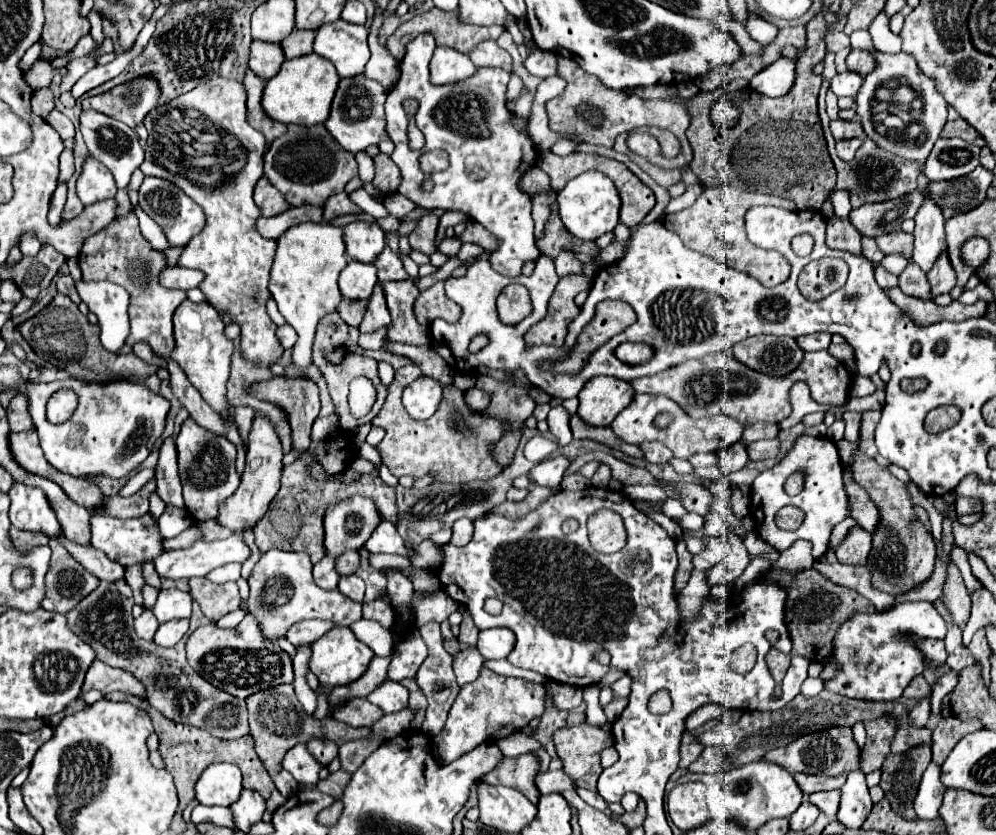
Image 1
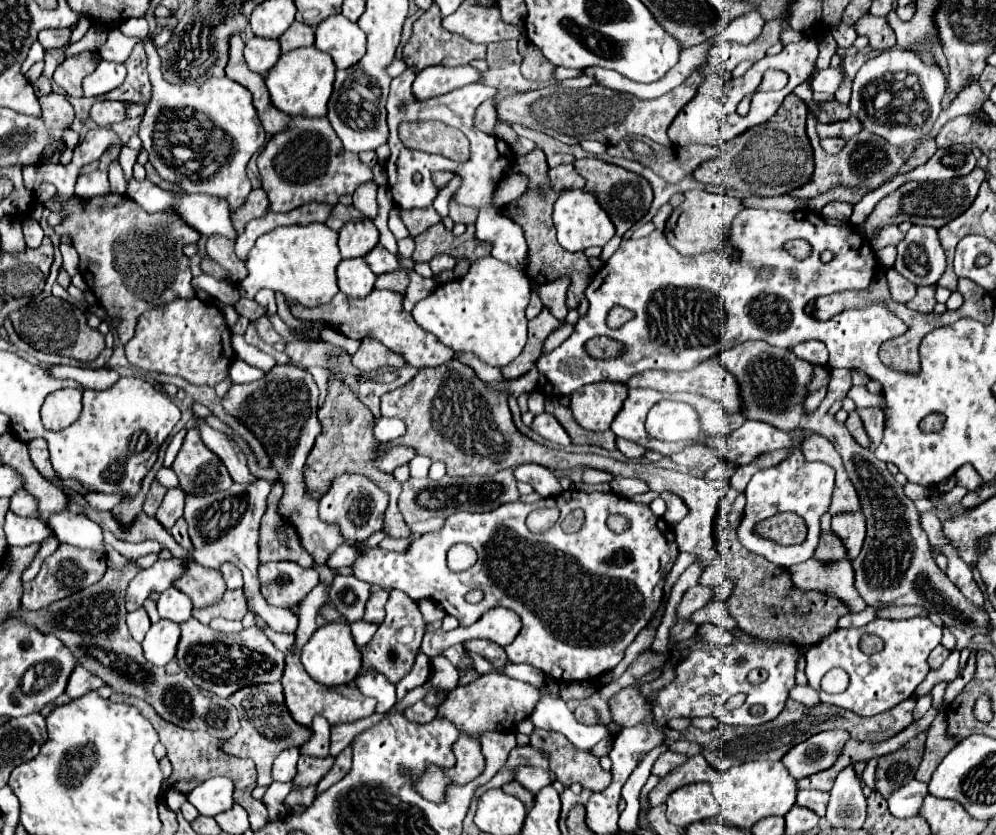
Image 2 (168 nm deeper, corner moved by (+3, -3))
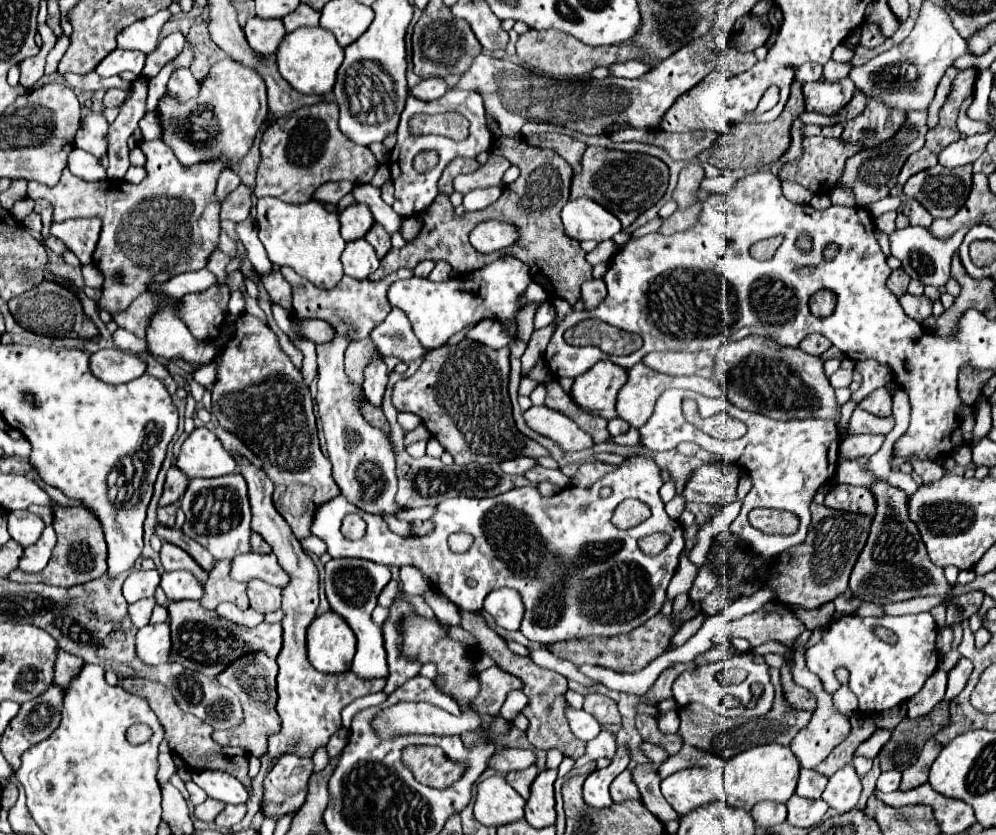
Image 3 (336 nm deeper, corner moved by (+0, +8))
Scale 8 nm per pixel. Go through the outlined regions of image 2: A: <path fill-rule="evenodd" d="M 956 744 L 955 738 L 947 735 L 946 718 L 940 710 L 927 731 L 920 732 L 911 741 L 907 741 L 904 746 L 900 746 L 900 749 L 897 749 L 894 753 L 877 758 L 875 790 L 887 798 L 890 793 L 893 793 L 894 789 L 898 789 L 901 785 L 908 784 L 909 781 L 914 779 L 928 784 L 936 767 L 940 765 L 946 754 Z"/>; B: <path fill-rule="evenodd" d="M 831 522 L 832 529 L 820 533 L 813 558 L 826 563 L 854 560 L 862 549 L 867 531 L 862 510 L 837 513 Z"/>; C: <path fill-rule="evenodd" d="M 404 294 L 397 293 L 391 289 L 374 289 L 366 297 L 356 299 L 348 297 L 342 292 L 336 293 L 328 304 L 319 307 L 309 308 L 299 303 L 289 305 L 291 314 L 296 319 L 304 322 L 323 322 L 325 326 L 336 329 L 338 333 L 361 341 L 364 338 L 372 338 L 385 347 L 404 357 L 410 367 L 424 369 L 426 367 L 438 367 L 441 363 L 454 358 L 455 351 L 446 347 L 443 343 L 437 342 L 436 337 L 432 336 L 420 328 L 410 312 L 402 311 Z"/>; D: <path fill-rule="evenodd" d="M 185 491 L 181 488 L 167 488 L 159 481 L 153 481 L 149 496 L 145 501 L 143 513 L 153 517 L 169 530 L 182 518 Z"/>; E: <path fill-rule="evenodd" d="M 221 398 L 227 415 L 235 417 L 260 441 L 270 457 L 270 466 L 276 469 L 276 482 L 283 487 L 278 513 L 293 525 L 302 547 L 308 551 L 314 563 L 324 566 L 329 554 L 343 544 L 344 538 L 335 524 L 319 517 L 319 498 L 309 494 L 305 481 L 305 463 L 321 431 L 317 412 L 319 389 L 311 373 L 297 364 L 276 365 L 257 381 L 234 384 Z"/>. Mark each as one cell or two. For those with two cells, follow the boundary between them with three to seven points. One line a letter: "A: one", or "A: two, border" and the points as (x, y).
A: two, border (927, 731), (923, 754), (914, 774), (915, 778)
B: two, border (830, 530), (841, 540), (849, 558)
C: one
D: two, border (168, 488), (154, 513), (155, 517)
E: one

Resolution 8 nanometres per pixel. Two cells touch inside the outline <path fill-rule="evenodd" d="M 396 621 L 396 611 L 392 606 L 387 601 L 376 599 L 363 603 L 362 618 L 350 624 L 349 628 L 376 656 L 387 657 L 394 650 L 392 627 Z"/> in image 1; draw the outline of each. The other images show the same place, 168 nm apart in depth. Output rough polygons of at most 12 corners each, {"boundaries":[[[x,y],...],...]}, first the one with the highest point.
{"boundaries":[[[382,599],[363,603],[362,617],[392,629],[396,611]],[[361,618],[350,630],[378,657],[392,655],[392,629]]]}

